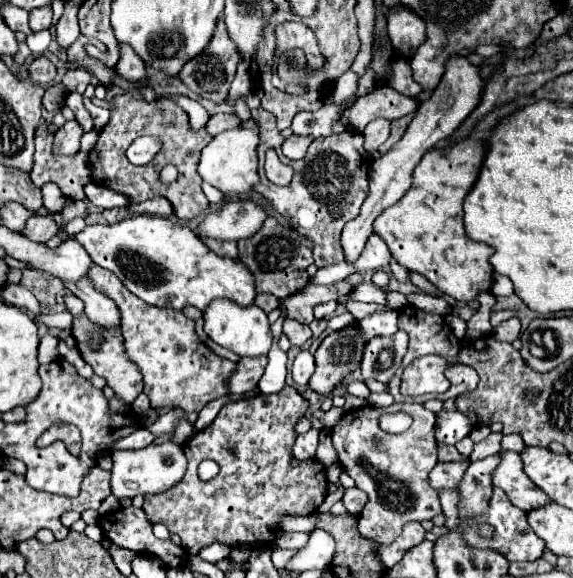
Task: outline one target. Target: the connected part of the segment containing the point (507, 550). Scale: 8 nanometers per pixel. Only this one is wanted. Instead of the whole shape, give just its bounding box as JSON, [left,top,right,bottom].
[462,486,544,562]

